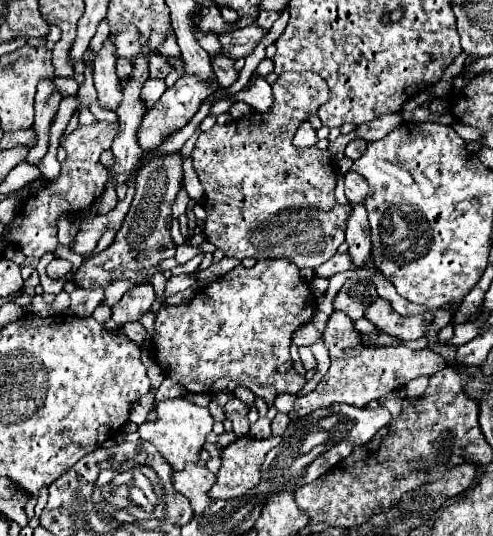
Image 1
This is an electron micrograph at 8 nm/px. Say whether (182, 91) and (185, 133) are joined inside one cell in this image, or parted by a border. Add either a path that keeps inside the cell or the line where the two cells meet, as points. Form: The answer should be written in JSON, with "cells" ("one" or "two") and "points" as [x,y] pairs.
{"cells":"two","points":[[158,148],[171,134],[187,125],[205,101]]}

